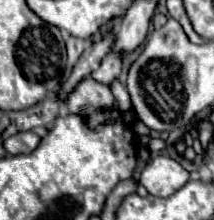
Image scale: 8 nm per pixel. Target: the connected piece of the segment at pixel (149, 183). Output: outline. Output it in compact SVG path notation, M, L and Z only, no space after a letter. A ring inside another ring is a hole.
M159 154L147 162L139 182L153 196L171 196L189 180L189 172L165 154Z

